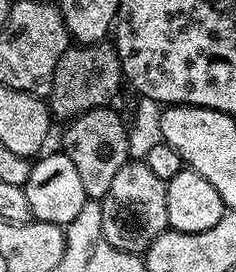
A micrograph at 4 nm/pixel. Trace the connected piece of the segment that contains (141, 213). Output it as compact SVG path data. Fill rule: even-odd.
M130 159L118 171L110 191L99 198L102 211L102 235L110 247L127 253L143 254L145 249L168 228L166 219L166 182L158 179L142 159Z

